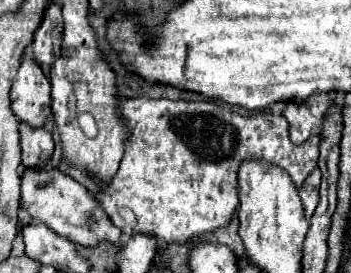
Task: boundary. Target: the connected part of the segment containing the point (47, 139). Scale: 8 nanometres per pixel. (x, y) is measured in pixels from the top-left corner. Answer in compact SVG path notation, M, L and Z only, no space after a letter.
M21 123L21 149L23 165L31 169L43 169L55 151L55 141L51 131L45 127L29 127Z

